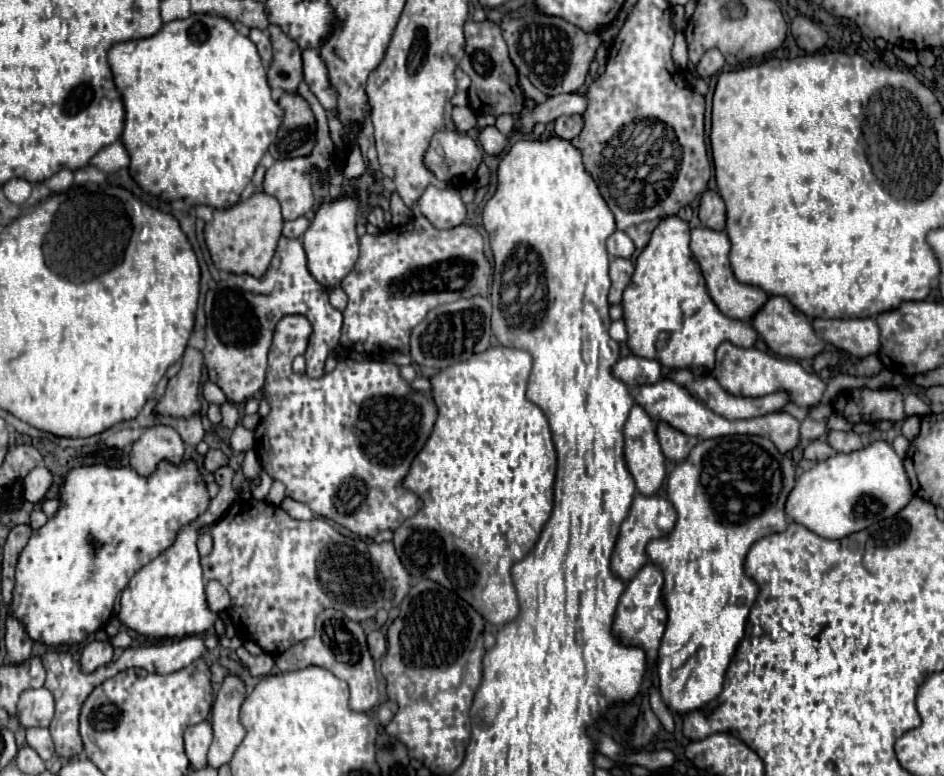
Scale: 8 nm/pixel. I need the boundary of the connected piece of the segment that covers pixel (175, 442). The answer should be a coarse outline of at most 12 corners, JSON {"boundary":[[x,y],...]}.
{"boundary":[[164,424],[134,442],[130,464],[152,476],[160,462],[180,464],[184,442]]}

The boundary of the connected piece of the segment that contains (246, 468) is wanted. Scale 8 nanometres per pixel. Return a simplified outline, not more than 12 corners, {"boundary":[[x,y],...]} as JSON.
{"boundary":[[254,450],[246,452],[242,472],[248,482],[260,478],[262,466]]}

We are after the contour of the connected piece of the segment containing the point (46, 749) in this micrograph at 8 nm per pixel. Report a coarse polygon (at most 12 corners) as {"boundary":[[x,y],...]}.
{"boundary":[[28,728],[26,742],[42,760],[52,758],[48,728]]}

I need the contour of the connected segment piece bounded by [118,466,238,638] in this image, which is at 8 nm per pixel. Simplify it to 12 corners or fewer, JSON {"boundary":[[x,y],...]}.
{"boundary":[[230,466],[204,514],[184,524],[128,582],[118,618],[152,638],[198,636],[228,622],[206,602],[196,538],[238,498]]}

